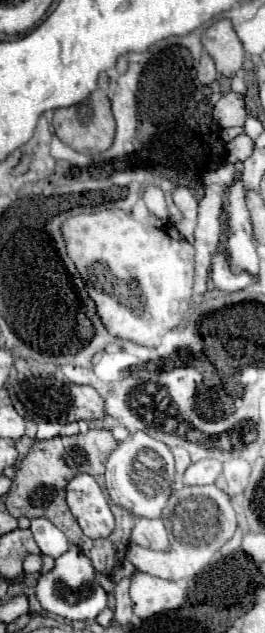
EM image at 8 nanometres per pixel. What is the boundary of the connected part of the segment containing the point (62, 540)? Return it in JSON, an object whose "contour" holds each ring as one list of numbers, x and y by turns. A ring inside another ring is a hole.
{"contour":[[34,518,30,530,32,530,34,540,38,542,42,554,46,554,46,556,58,558,58,554,64,554,70,548,70,544,68,544,66,536,62,534,62,530,58,530,46,518]]}

